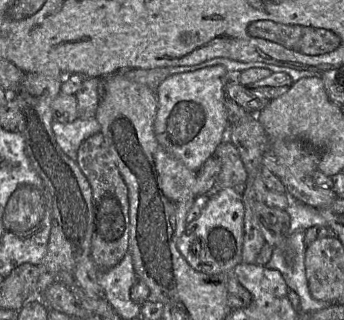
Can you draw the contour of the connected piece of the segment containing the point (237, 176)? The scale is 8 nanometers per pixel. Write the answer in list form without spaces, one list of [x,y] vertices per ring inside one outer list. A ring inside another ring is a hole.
[[[224,139],[213,155],[221,160],[221,170],[211,189],[211,195],[224,188],[232,188],[241,196],[248,174],[237,148],[231,141]]]

